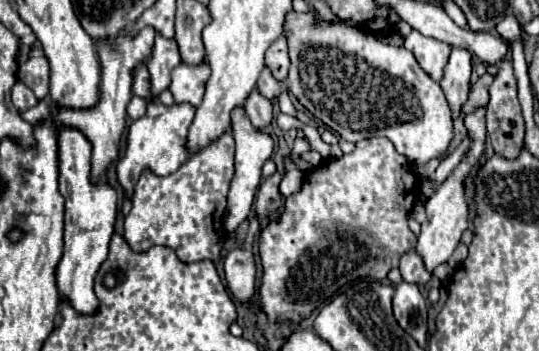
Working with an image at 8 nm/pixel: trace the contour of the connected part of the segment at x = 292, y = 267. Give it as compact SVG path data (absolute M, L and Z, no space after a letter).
M369 138L357 142L351 154L331 160L305 176L301 190L285 198L279 218L271 220L259 236L265 274L257 302L271 322L299 322L357 278L371 276L375 280L385 280L387 272L399 266L399 258L417 242L407 226L407 212L415 202L415 190L405 190L405 178L409 178L409 174L413 176L407 158L401 156L387 138Z

